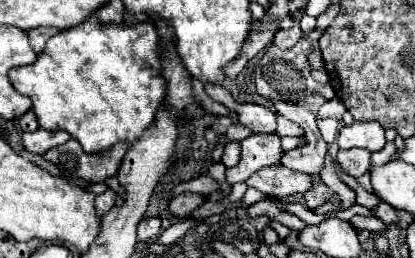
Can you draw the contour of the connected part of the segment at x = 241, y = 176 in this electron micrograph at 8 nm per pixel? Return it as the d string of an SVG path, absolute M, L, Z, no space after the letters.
M251 134L241 144L243 148L239 164L227 170L229 184L245 182L251 174L259 172L261 168L277 164L283 154L281 138L277 134Z

